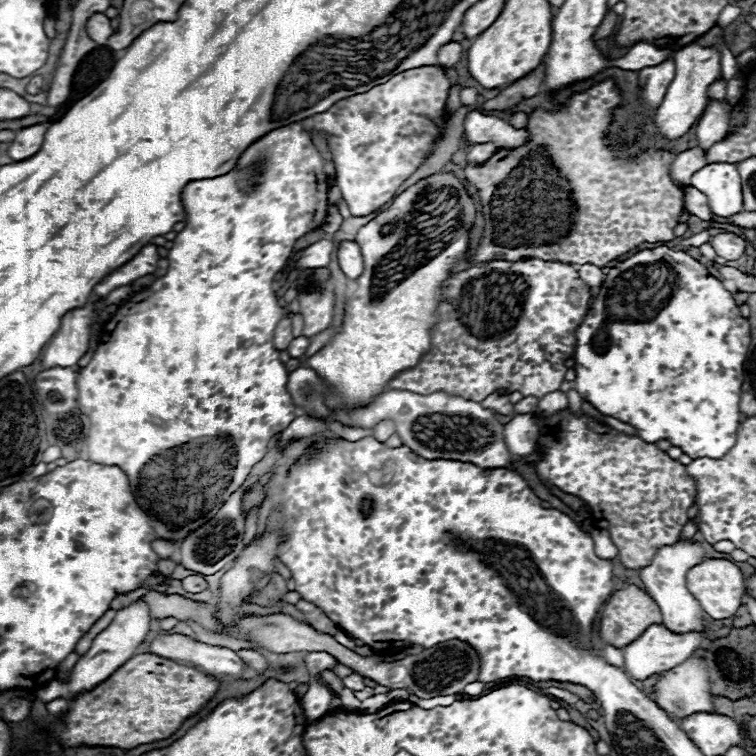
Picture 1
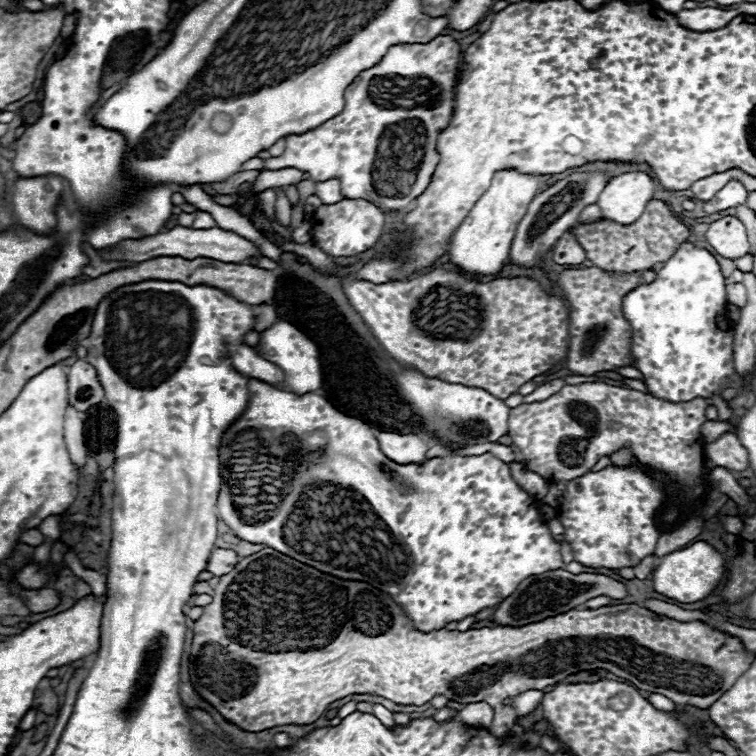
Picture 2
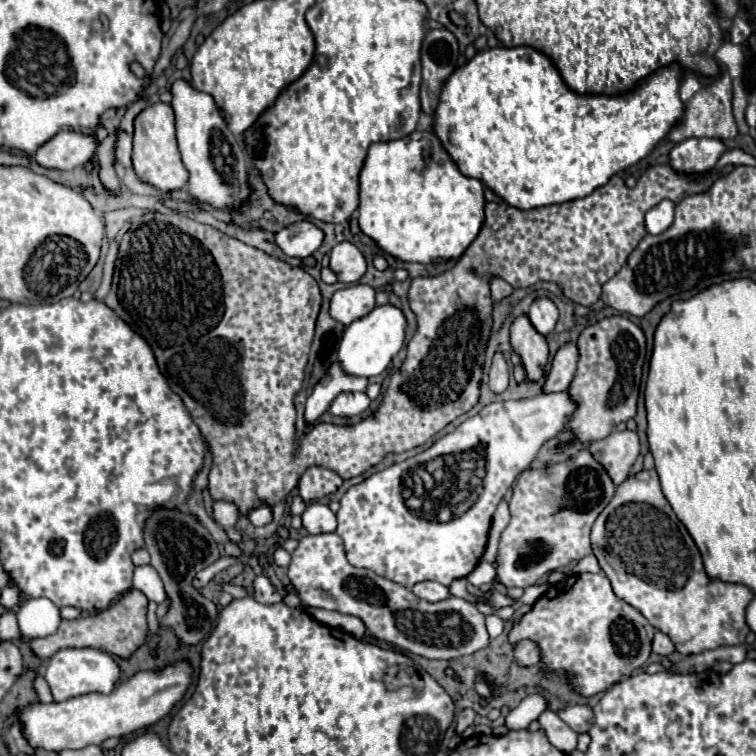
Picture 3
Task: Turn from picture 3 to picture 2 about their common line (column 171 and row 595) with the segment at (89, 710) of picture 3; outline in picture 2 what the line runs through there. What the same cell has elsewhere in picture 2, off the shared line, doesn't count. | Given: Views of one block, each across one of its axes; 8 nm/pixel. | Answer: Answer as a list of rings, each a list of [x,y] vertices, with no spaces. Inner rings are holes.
[[[694,542],[682,550],[662,556],[658,560],[656,570],[652,572],[652,582],[654,590],[668,598],[674,598],[678,602],[698,602],[714,592],[714,588],[722,582],[724,572],[726,572],[724,556],[708,542]]]

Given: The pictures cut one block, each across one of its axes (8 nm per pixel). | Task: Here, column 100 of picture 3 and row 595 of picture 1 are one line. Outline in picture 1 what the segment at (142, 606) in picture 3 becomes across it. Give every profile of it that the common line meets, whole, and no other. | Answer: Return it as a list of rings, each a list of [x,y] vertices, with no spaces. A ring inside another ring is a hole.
[[[628,586],[622,590],[616,590],[610,600],[602,606],[602,618],[600,618],[600,638],[604,644],[610,644],[614,648],[624,648],[630,642],[634,642],[636,638],[642,636],[642,632],[650,626],[650,624],[660,624],[662,622],[662,612],[658,608],[658,604],[650,598],[648,592],[640,590],[638,586]]]

